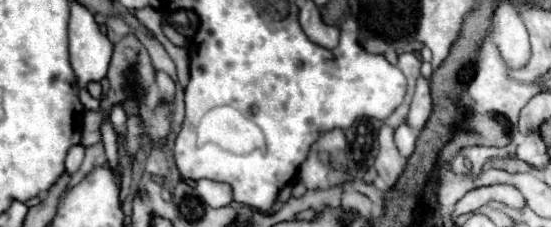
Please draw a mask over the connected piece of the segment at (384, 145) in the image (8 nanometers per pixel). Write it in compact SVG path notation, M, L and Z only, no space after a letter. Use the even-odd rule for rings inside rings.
M383 125L379 131L379 155L375 159L375 169L387 187L393 187L405 167L405 157L397 151L393 143L393 127Z

